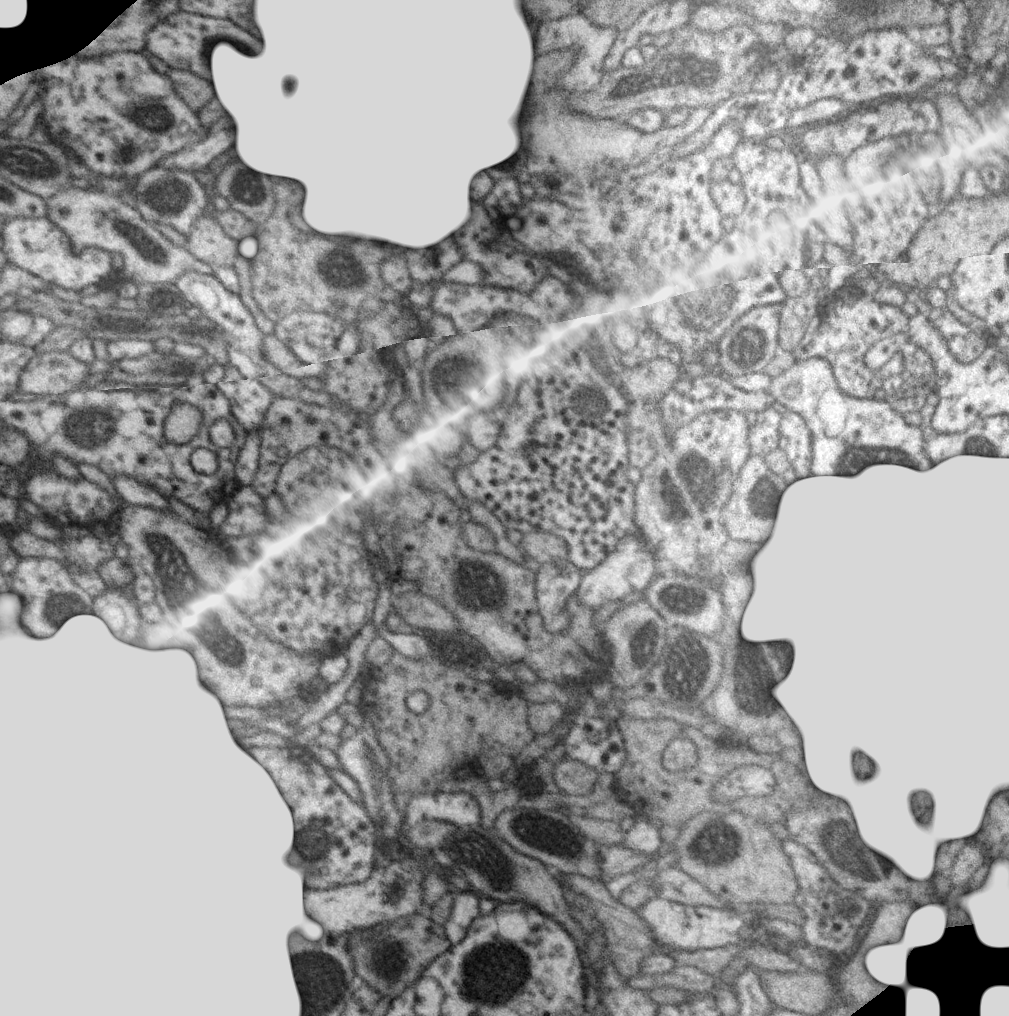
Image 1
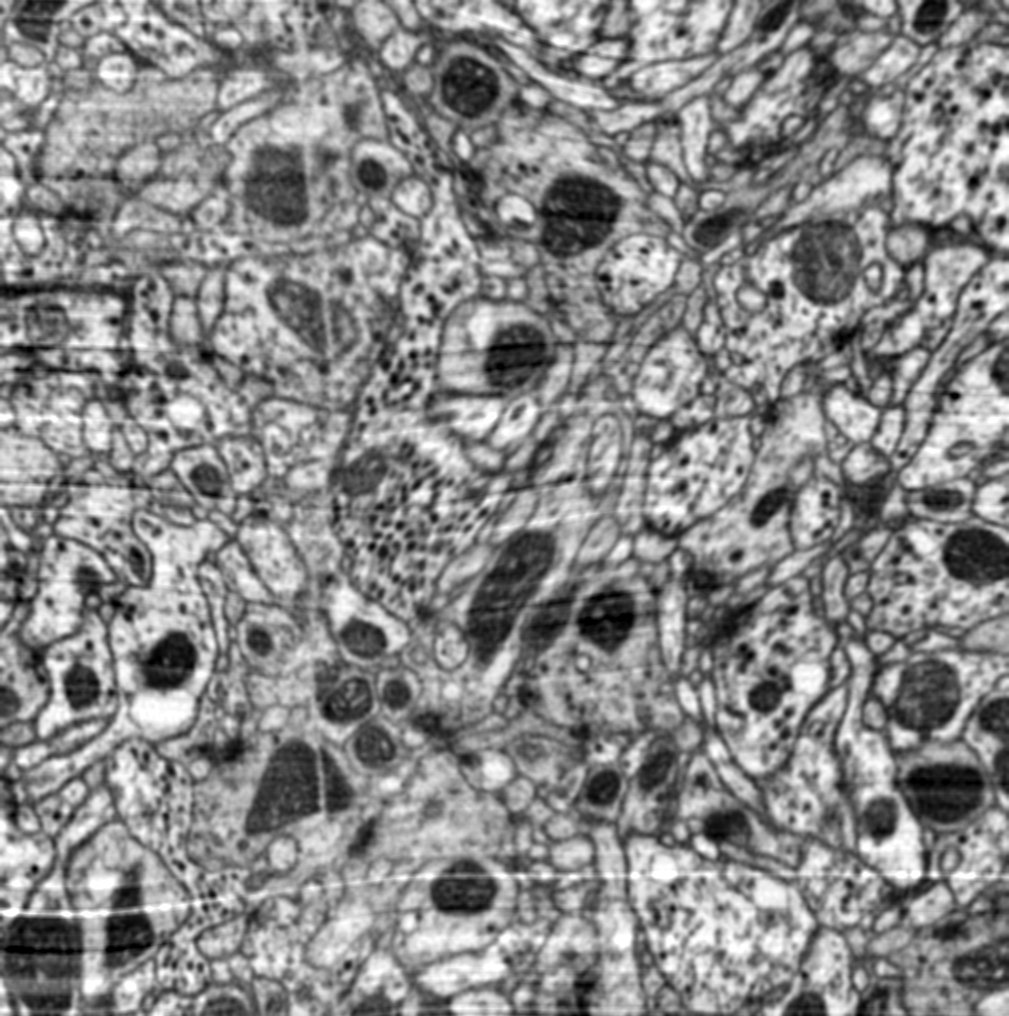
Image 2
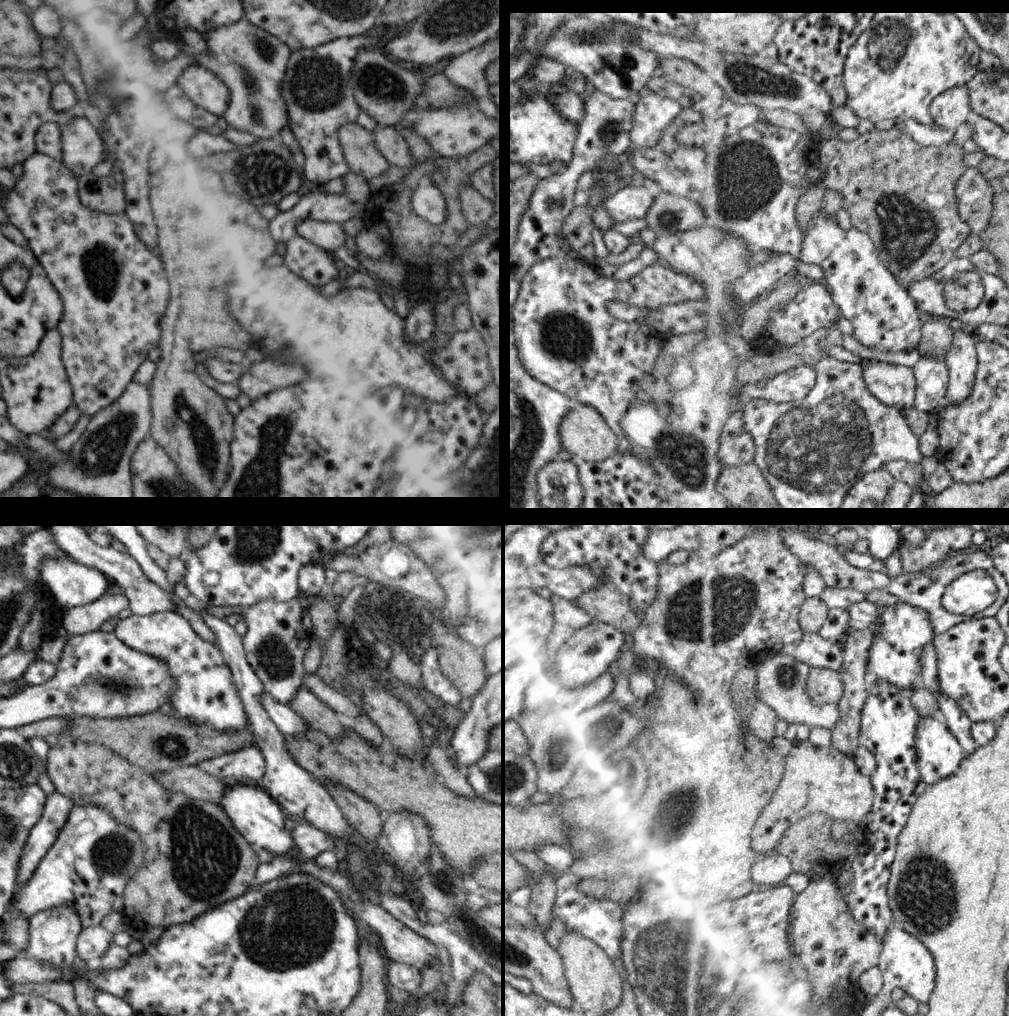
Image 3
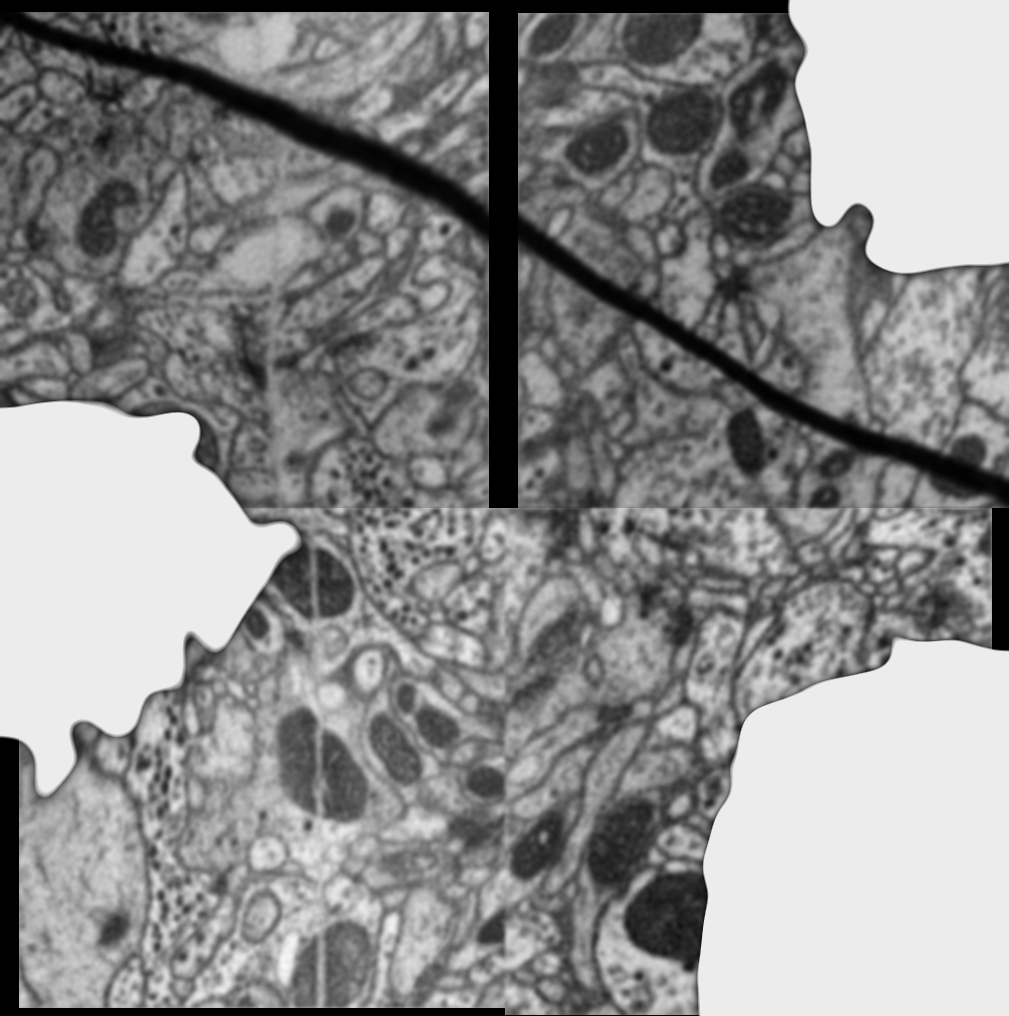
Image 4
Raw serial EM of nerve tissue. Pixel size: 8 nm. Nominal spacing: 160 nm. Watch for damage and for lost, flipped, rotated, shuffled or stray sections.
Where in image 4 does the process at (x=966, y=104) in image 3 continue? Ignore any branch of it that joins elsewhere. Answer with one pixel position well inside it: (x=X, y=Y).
(x=59, y=88)

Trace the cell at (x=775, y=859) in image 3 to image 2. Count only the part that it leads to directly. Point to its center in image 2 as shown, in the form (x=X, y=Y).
(x=281, y=854)

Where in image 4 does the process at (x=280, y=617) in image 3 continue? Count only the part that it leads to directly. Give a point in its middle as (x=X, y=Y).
(x=710, y=682)

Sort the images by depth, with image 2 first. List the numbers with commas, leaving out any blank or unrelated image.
2, 1, 4, 3

